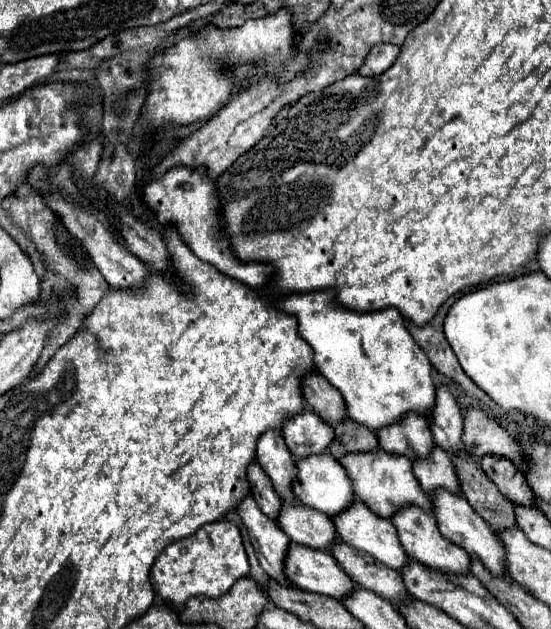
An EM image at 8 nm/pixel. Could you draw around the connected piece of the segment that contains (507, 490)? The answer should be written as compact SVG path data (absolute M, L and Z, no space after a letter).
M484 455L480 459L486 475L500 487L500 491L516 505L534 505L534 495L526 485L524 475L508 463L508 459L496 459L496 455Z

